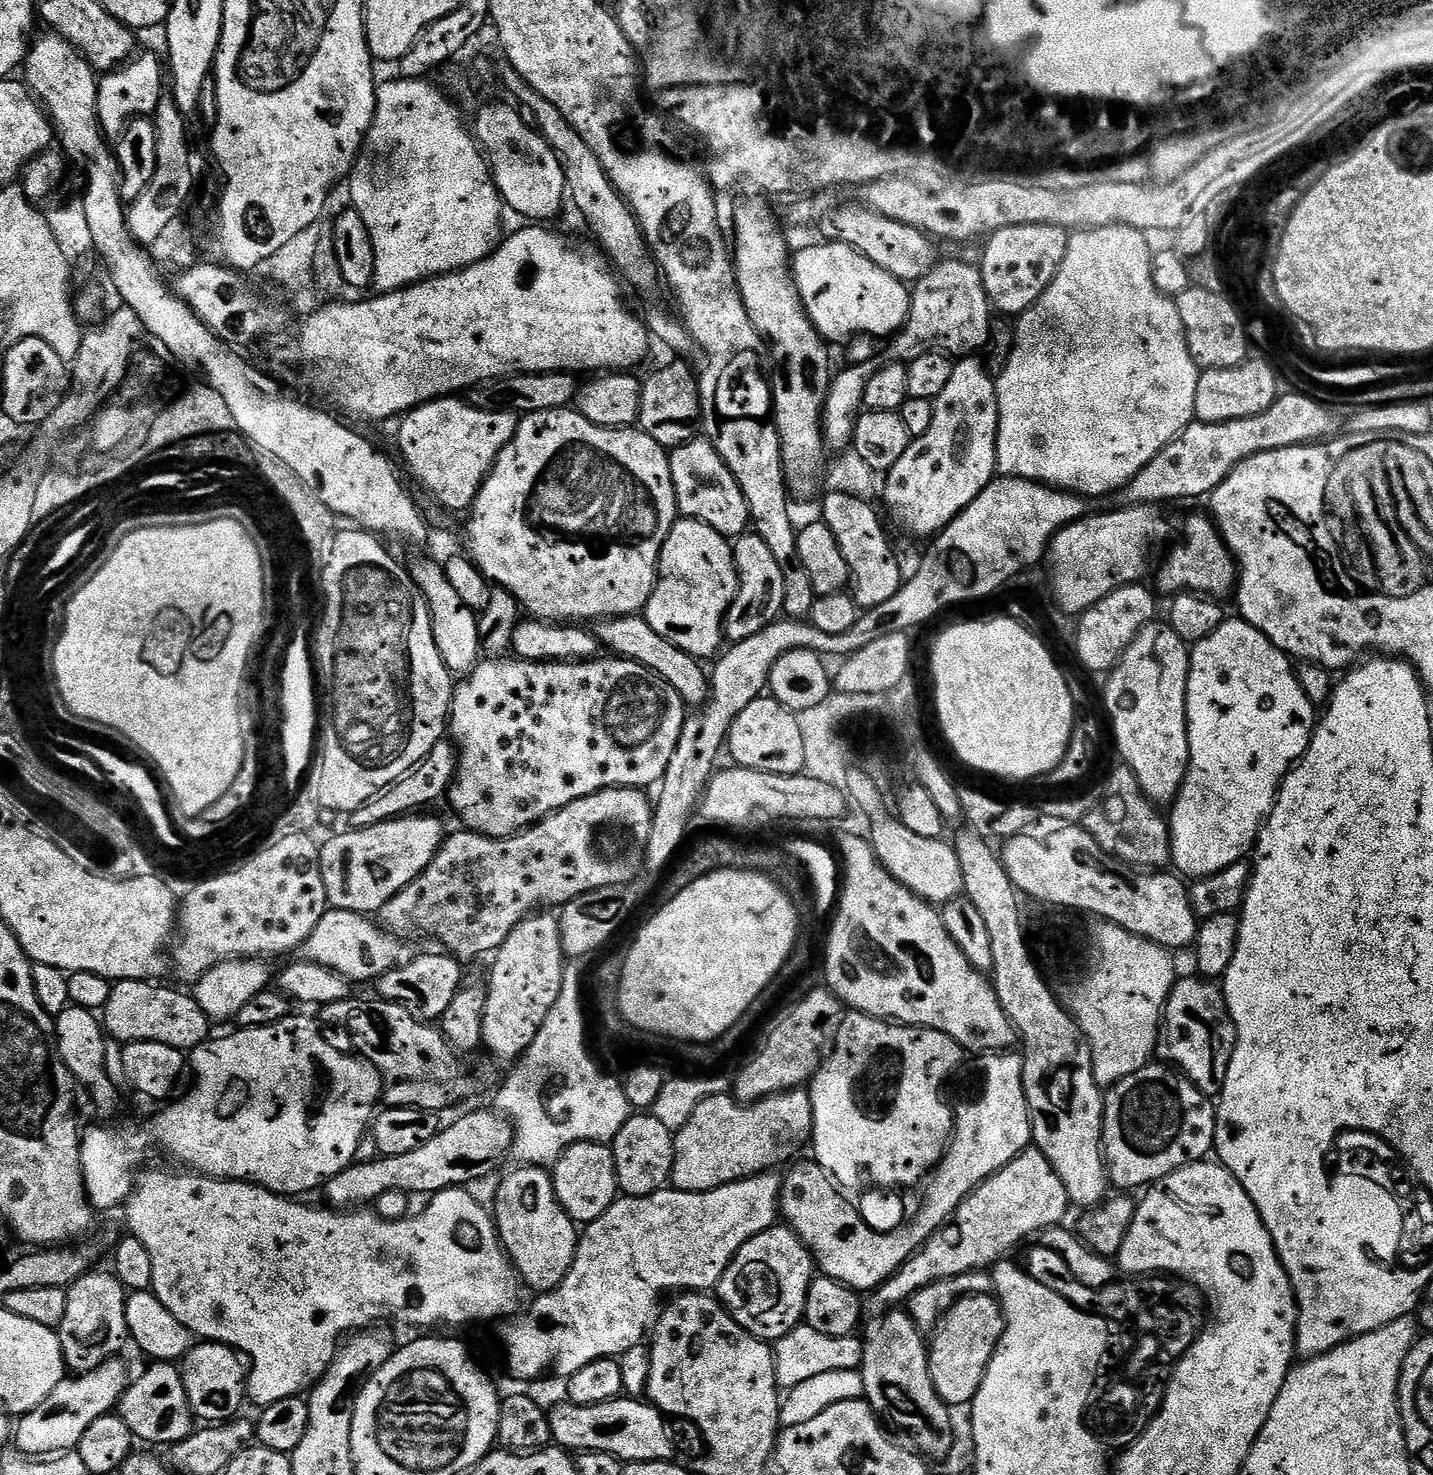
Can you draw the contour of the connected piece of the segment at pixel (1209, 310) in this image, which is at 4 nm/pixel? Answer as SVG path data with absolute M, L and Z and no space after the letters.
M1189 286L1175 297L1178 314L1182 314L1182 326L1186 342L1197 368L1207 370L1217 364L1233 364L1243 355L1244 340L1247 336L1245 321L1240 321L1236 308L1221 293Z

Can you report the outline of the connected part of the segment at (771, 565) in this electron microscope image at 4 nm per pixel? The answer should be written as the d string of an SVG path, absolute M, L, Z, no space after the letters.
M745 534L735 541L734 555L740 585L734 602L728 607L728 613L724 616L724 634L732 642L758 634L758 630L773 623L784 611L782 570L778 562L774 562L774 554L770 554L770 546L766 546L766 542L762 542L760 536Z

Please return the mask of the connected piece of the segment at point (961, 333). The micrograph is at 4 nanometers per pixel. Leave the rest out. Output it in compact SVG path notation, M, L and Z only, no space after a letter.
M941 259L924 277L916 281L910 292L908 322L899 334L887 341L883 359L889 364L905 366L922 358L927 352L937 352L949 358L968 358L983 346L992 332L988 317L990 305L980 269L964 260Z

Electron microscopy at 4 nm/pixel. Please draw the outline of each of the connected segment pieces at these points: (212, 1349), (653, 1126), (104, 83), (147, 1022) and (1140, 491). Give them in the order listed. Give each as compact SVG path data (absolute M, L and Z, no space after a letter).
M200 1342L189 1347L178 1364L180 1382L185 1390L188 1404L192 1408L193 1417L200 1422L227 1422L237 1415L240 1403L246 1400L246 1376L240 1372L240 1364L237 1353L224 1344L213 1344L211 1342Z
M633 1114L624 1123L610 1145L616 1167L616 1182L624 1196L649 1196L651 1192L658 1192L669 1183L672 1174L673 1139L673 1129L662 1126L662 1122L658 1122L658 1118L651 1114Z
M142 52L133 55L127 64L99 77L96 116L105 137L119 138L132 120L151 117L166 94L166 68L161 57L159 60L152 52Z
M118 980L110 990L110 998L102 1009L102 1027L109 1037L121 1045L134 1042L162 1042L174 1050L188 1054L210 1039L208 1016L198 1006L195 995L159 988L159 983L146 980Z
M1292 392L1289 396L1277 395L1276 401L1262 410L1262 414L1254 414L1250 418L1227 420L1221 424L1193 422L1183 428L1165 448L1158 450L1158 454L1154 454L1154 458L1150 458L1150 462L1146 462L1146 466L1134 474L1131 482L1115 493L1114 500L1120 506L1168 506L1171 500L1196 500L1199 496L1208 498L1246 458L1259 452L1299 448L1323 441L1337 431L1335 428L1336 420L1331 410L1300 392Z

